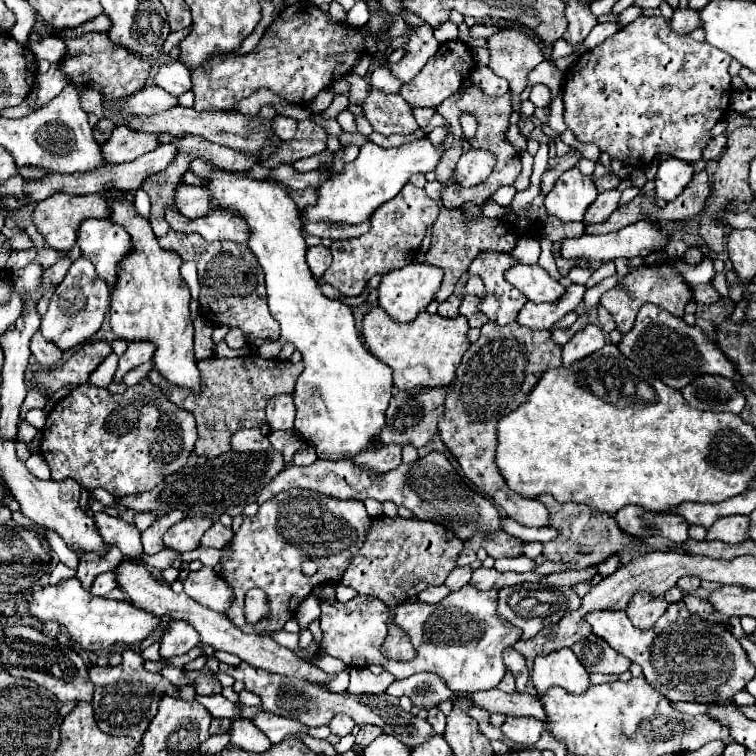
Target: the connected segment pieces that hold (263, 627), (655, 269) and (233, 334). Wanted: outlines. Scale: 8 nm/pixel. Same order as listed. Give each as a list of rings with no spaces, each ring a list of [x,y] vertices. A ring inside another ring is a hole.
[[[289,490],[289,492],[277,494],[275,498],[267,500],[265,504],[259,506],[255,516],[251,516],[251,518],[245,516],[243,526],[239,528],[239,532],[231,540],[233,554],[231,556],[223,554],[223,558],[221,558],[221,564],[223,564],[221,576],[235,590],[235,602],[233,602],[231,610],[227,610],[227,618],[247,634],[281,630],[283,624],[289,618],[293,618],[295,608],[307,598],[307,594],[311,594],[311,590],[315,586],[341,580],[345,568],[351,562],[351,558],[361,550],[361,546],[363,546],[363,542],[367,538],[367,530],[371,528],[371,522],[373,522],[373,518],[367,514],[363,502],[329,498],[329,496],[323,496],[323,494],[313,492],[313,490]],[[303,560],[315,560],[319,570],[313,576],[305,576],[301,572],[301,562]],[[249,588],[261,588],[267,594],[269,614],[257,624],[249,624],[245,620],[245,612],[243,612],[243,608],[245,608],[245,592]]]
[[[661,262],[661,264],[653,264],[653,266],[641,266],[641,268],[633,270],[631,274],[627,274],[613,290],[607,290],[601,296],[601,306],[615,318],[617,330],[621,334],[627,334],[633,328],[635,316],[645,302],[653,302],[655,306],[661,306],[661,308],[669,310],[673,316],[681,318],[683,310],[691,298],[693,298],[693,290],[689,288],[689,284],[681,276],[681,272],[677,268],[673,268],[671,262]]]
[[[229,330],[227,336],[225,336],[225,342],[227,342],[227,346],[233,348],[233,350],[239,350],[239,348],[243,348],[243,346],[247,344],[241,330]]]

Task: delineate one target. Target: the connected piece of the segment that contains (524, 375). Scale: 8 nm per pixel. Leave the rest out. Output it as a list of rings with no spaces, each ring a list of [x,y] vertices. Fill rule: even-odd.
[[[487,322],[481,328],[479,340],[473,342],[463,354],[455,380],[451,386],[447,386],[445,412],[439,420],[441,440],[461,464],[465,476],[521,526],[549,526],[549,510],[539,500],[521,498],[499,474],[495,466],[495,428],[501,416],[525,402],[527,394],[541,378],[541,372],[557,366],[561,366],[561,346],[551,338],[551,330],[531,330],[519,326],[517,322],[507,326],[495,326],[493,322]]]

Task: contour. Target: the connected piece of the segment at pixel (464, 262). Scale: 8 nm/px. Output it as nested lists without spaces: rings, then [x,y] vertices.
[[[427,182],[425,186],[425,192],[429,198],[437,200],[439,204],[439,216],[433,224],[433,238],[431,238],[431,246],[429,246],[429,252],[425,254],[425,262],[429,264],[435,264],[439,268],[443,268],[445,272],[445,278],[441,282],[441,288],[439,292],[435,294],[435,300],[437,302],[445,302],[451,294],[453,294],[453,288],[457,284],[457,280],[467,272],[469,264],[483,252],[483,250],[497,250],[497,252],[509,252],[511,248],[515,248],[517,244],[517,234],[515,234],[515,226],[507,226],[503,220],[499,218],[481,218],[481,220],[473,220],[471,224],[463,224],[461,222],[461,212],[459,210],[449,210],[443,206],[443,200],[441,200],[441,192],[447,184],[443,182]]]

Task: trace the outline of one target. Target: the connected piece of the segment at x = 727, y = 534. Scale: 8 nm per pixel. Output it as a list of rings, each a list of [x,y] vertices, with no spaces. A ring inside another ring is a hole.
[[[725,516],[719,518],[709,530],[707,530],[707,540],[723,540],[723,542],[743,542],[747,538],[747,526],[749,518],[747,516]]]

